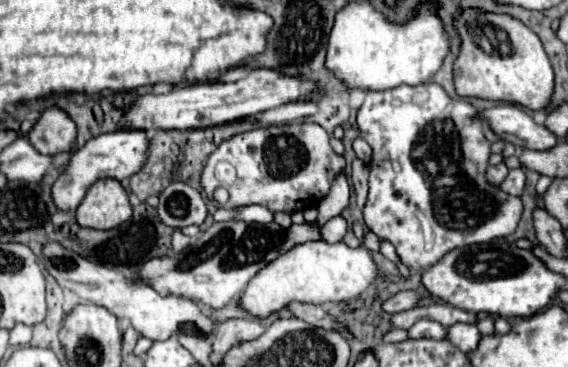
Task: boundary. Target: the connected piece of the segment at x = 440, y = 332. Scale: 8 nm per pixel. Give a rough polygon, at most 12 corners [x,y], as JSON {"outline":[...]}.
{"outline":[[428,318],[408,328],[408,338],[446,338],[446,328]]}

